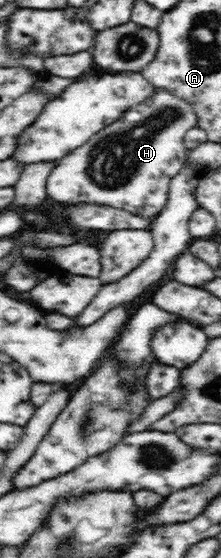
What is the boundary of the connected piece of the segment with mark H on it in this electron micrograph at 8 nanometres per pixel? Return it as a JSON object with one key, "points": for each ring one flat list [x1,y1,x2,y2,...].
{"points":[[158,88,156,94,128,108,114,124,106,125,86,144,66,154,48,178,48,198,62,204,106,204,152,220,166,206,171,181,187,160,183,139,194,126,198,126,198,115,192,104]]}

